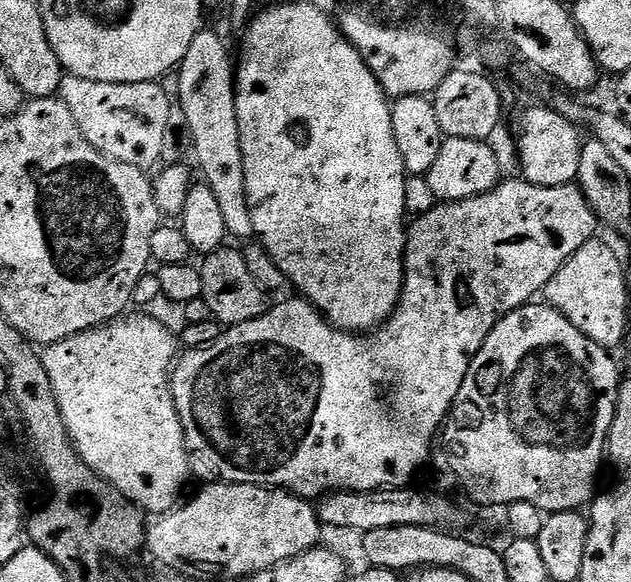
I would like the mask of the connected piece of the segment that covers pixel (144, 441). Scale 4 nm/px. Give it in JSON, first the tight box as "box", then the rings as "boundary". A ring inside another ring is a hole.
{"box":[41,313,189,515],"boundary":[[[133,313],[116,317],[106,325],[86,329],[84,333],[58,341],[56,345],[46,346],[41,356],[67,434],[71,436],[79,458],[97,476],[114,485],[117,491],[125,494],[140,509],[151,515],[162,515],[176,508],[183,480],[188,480],[189,477],[183,428],[169,380],[169,374],[177,360],[177,337],[157,318]]]}

